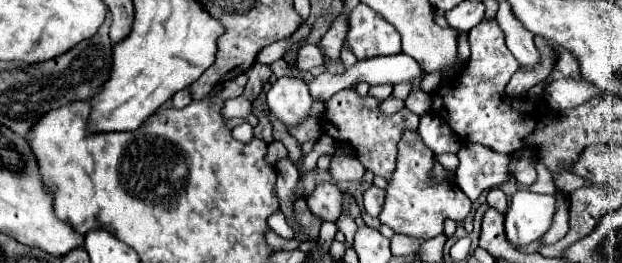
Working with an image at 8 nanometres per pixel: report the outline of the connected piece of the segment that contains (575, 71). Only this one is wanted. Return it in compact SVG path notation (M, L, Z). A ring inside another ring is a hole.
M555 47L555 51L557 51L557 61L555 61L555 69L551 73L551 81L557 81L561 77L581 77L575 57L569 55L561 47Z

